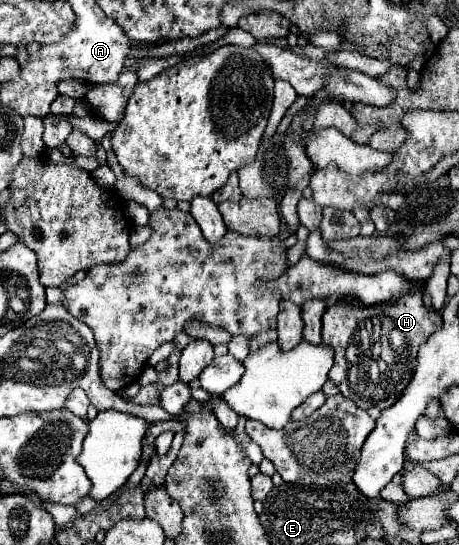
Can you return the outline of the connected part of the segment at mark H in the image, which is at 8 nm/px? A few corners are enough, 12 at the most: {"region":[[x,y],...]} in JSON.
{"region":[[413,289],[335,303],[329,379],[361,409],[391,407],[441,315]]}

